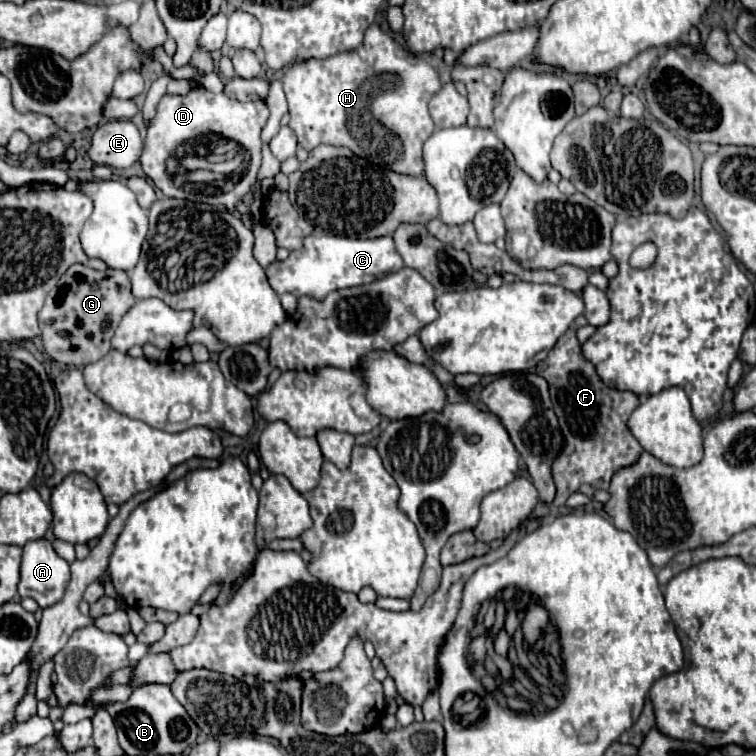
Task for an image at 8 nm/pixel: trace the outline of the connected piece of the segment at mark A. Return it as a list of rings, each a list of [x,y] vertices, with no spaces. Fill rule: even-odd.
[[[36,539],[24,545],[20,575],[20,597],[32,597],[44,609],[62,599],[70,581],[70,567],[56,555],[50,541]]]

